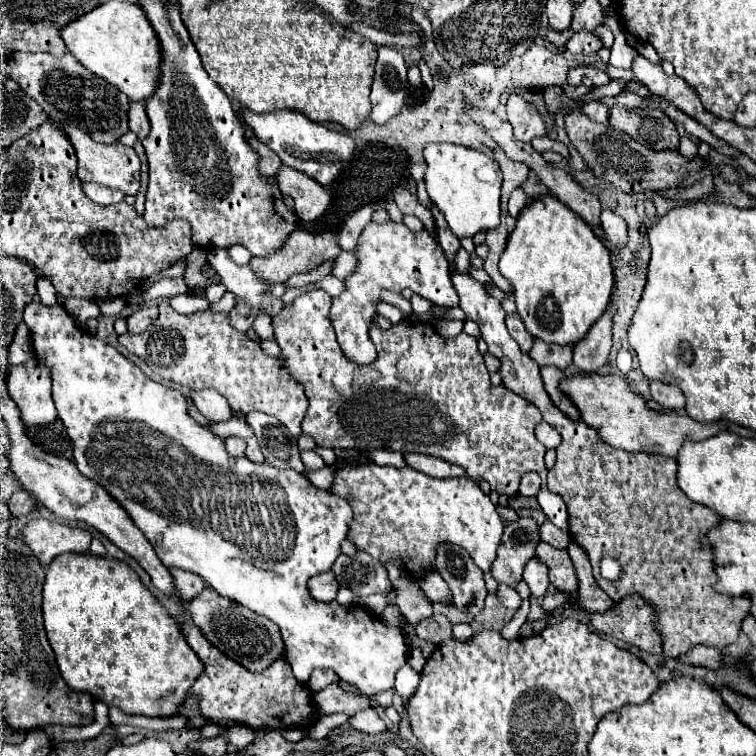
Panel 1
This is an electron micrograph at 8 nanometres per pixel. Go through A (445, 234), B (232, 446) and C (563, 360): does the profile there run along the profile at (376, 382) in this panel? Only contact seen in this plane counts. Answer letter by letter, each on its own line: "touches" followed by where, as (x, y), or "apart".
A: apart
B: apart
C: apart

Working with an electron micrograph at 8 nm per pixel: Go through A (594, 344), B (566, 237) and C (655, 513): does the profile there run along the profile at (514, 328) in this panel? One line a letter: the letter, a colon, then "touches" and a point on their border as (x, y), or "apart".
A: apart
B: touches (524, 325)
C: touches (512, 337)

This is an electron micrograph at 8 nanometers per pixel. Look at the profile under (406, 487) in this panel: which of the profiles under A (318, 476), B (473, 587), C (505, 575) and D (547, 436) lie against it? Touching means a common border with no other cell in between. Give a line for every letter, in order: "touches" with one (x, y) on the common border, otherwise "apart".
A: touches (332, 479)
B: touches (460, 547)
C: touches (497, 547)
D: apart

